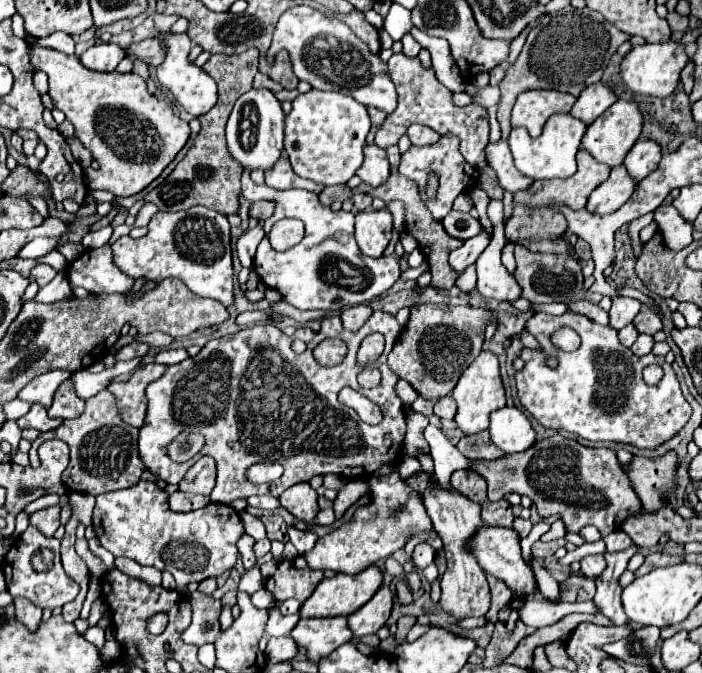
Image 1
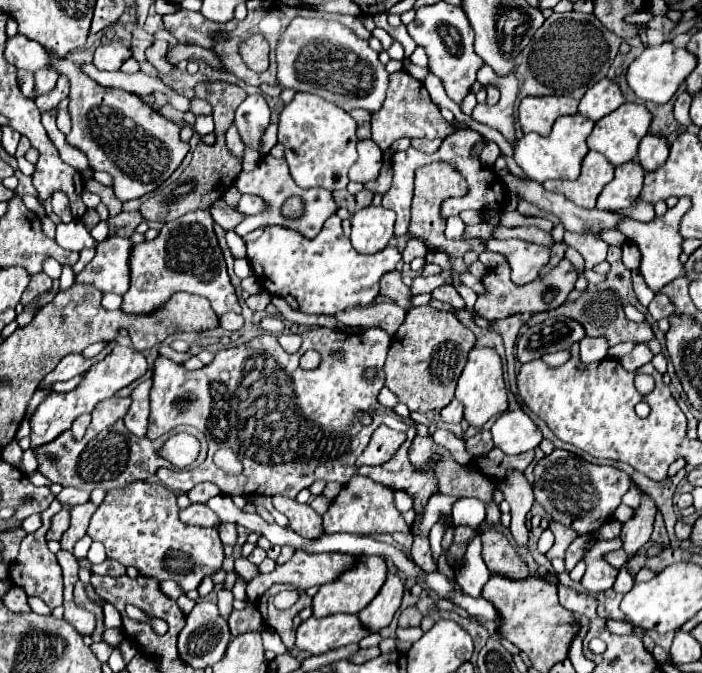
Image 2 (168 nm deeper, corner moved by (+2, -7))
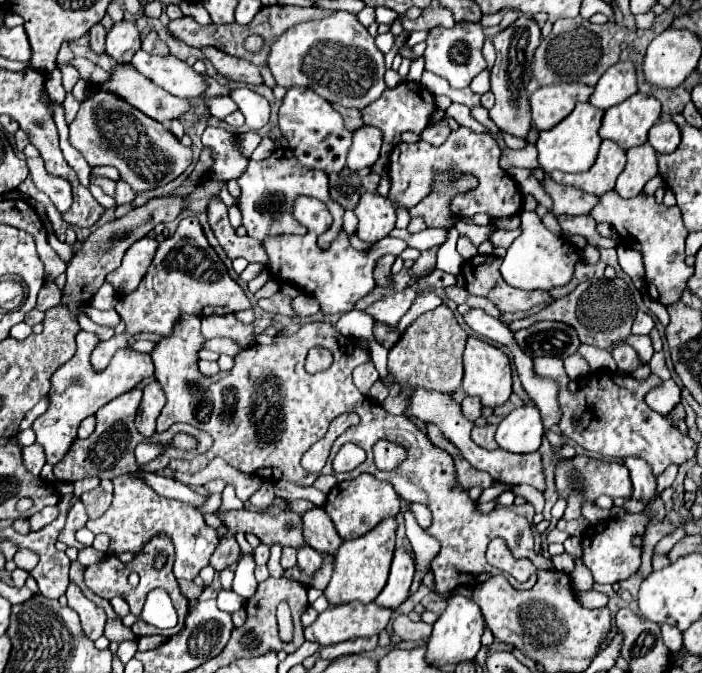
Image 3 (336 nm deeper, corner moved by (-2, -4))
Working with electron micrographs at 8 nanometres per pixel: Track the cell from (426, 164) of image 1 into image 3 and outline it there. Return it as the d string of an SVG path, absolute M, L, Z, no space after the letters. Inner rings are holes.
M459 128L449 134L449 138L441 146L433 146L429 142L415 142L415 144L397 144L389 158L389 178L391 178L391 192L389 198L403 206L413 208L425 196L431 194L433 178L437 172L459 172L477 176L477 188L459 194L451 200L451 214L453 216L475 216L477 212L489 214L491 218L513 216L523 208L523 196L517 190L513 178L499 166L499 146L491 140L489 134L475 134L469 128Z

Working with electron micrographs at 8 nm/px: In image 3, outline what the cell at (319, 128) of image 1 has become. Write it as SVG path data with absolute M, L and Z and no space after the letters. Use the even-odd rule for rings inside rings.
M291 86L281 100L279 108L279 128L281 134L289 140L291 150L295 152L297 160L309 168L317 168L323 172L341 172L345 166L345 158L351 144L351 132L345 130L341 114L337 114L327 100L317 96L309 88Z

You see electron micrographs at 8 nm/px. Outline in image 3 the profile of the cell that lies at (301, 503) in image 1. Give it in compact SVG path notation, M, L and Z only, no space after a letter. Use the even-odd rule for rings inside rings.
M313 508L305 512L303 526L305 526L307 544L321 554L335 554L343 542L323 508Z

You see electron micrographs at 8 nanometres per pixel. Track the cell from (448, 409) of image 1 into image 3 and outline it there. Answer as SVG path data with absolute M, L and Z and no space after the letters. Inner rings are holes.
M465 396L463 402L461 402L461 408L463 408L463 414L469 418L469 420L477 420L481 416L481 400L479 398L473 398L473 396Z

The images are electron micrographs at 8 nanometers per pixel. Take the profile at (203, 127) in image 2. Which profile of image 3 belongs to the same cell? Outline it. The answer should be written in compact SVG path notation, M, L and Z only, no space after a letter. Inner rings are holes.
M209 126L203 132L203 146L211 150L213 158L213 166L209 170L209 176L213 180L237 180L247 170L249 158L241 154L239 140L241 138L237 132L229 132L219 126Z

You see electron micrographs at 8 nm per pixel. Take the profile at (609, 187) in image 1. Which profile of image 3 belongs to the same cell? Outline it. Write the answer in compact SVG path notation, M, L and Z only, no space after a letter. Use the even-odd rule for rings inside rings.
M651 144L629 148L627 166L617 178L615 192L621 198L633 198L653 176L657 176L657 152L651 148Z

